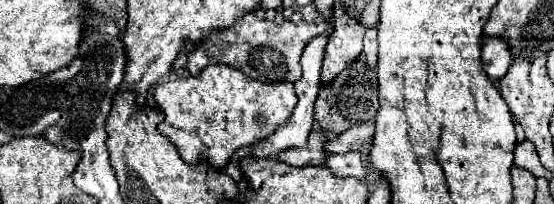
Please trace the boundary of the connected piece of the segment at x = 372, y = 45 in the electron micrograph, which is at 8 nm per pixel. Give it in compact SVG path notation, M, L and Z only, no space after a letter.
M370 28L364 36L364 56L366 56L366 62L370 68L376 68L376 58L378 58L378 40L376 40L376 34L378 34L378 28Z

